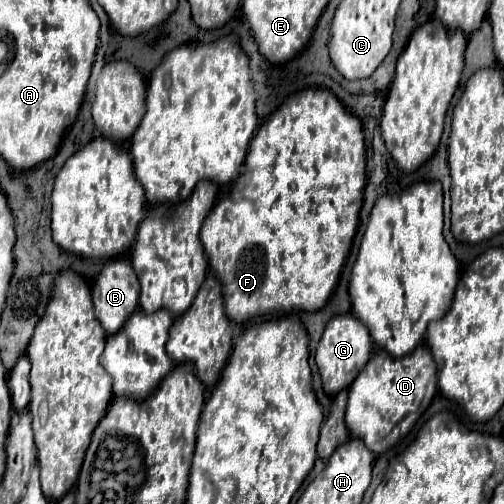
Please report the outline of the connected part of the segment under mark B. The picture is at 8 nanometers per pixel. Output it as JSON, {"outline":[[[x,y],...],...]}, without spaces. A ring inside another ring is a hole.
{"outline":[[[127,259],[109,261],[93,285],[95,317],[107,331],[117,333],[139,307],[139,281]]]}

